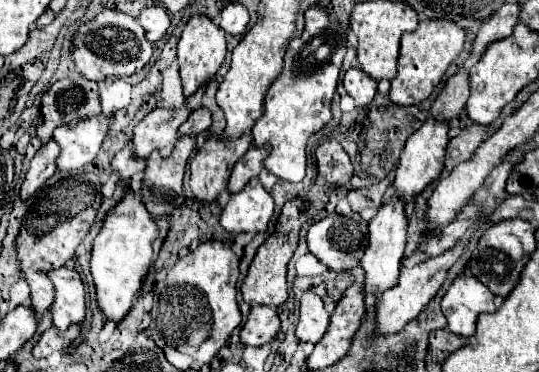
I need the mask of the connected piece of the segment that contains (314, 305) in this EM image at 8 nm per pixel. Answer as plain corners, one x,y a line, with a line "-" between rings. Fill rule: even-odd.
303,292
299,324
297,324
297,330
295,330
297,338
301,342
317,344
323,338
323,334
327,332
329,322
331,322
331,316
325,310
323,300
313,292

